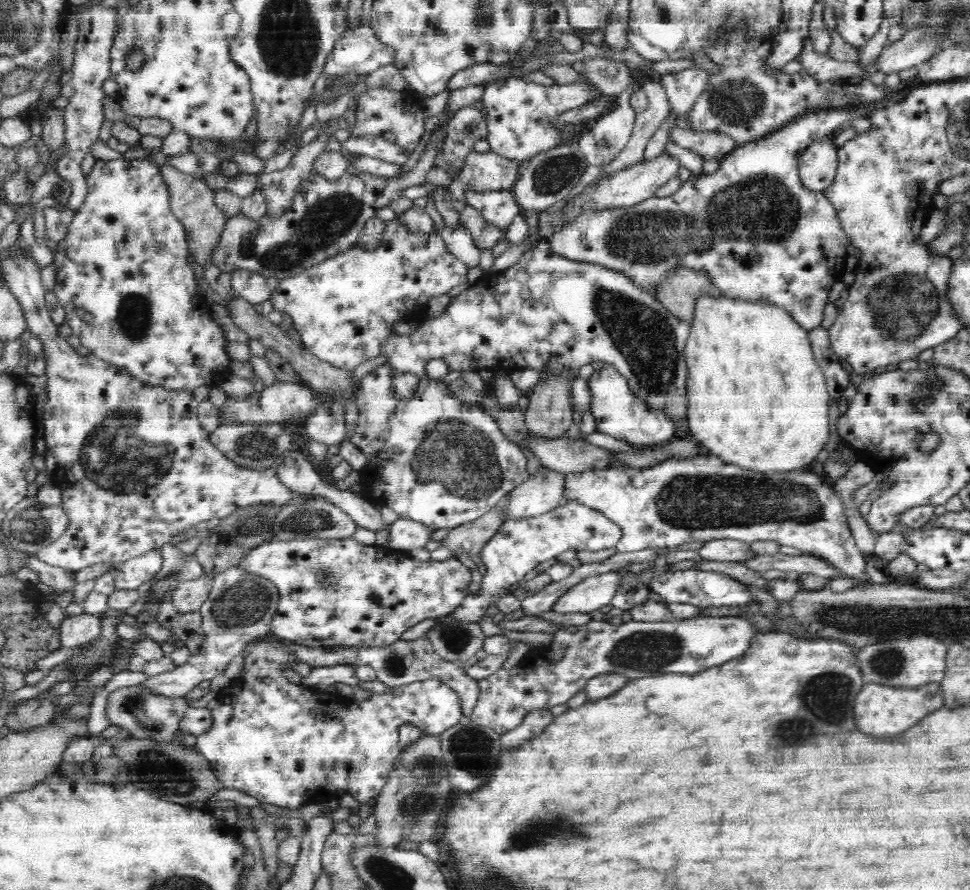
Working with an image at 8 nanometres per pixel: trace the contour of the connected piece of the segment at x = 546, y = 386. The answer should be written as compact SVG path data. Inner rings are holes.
M546 362L544 370L540 370L539 379L535 386L529 388L528 407L524 413L525 426L530 432L545 436L546 438L556 438L566 434L568 427L572 424L573 410L573 384L578 378L578 372L571 368L569 364L553 364Z

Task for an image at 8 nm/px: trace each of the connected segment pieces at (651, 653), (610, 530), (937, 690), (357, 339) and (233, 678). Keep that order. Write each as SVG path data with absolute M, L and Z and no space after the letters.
M694 617L670 622L629 621L613 625L609 621L591 620L580 626L566 625L553 633L549 644L530 649L518 666L506 670L498 668L492 676L477 682L478 702L474 707L471 723L478 727L490 727L499 735L521 726L530 714L548 712L554 706L567 704L582 694L592 678L620 674L629 681L656 677L664 674L698 674L739 658L747 651L754 627L742 618Z
M566 500L552 512L534 518L504 521L496 534L481 548L480 562L486 568L479 595L471 595L455 610L456 619L478 622L490 604L504 594L506 588L520 583L540 562L552 560L565 550L613 549L622 538L622 529L601 510L590 508L579 500Z
M878 684L865 685L854 700L854 724L856 728L870 736L870 738L892 738L908 728L912 728L916 722L920 722L924 716L932 714L934 710L944 707L941 686L932 684L918 689L894 688Z
M397 218L386 223L383 242L376 254L354 247L299 275L279 281L270 300L275 310L290 315L304 349L338 368L354 370L361 362L380 355L380 342L393 332L393 324L408 319L417 307L427 304L433 296L446 294L454 286L466 283L468 269L466 263L447 250L440 238L417 236Z
M276 637L276 641L266 642L249 642L242 654L244 654L244 667L240 672L232 674L224 682L220 683L219 692L221 697L218 700L218 706L212 711L213 727L206 733L202 733L197 737L195 750L200 755L209 760L210 769L215 773L226 789L236 789L244 792L259 802L266 802L266 804L274 804L274 806L282 806L282 808L300 808L306 804L322 804L333 806L338 804L341 796L352 796L360 804L372 806L374 808L378 796L382 794L386 786L388 786L388 779L391 772L395 769L395 762L400 756L401 750L399 745L399 728L402 726L416 726L424 735L439 737L445 730L457 726L464 722L461 710L461 701L458 695L448 683L444 683L440 678L428 678L420 680L419 682L412 682L403 686L394 686L392 689L382 693L372 693L365 700L356 700L354 698L318 698L316 692L306 692L308 689L301 684L292 684L284 676L284 670L290 667L290 664L297 662L294 656L290 656L288 648L284 644L280 644L281 638Z

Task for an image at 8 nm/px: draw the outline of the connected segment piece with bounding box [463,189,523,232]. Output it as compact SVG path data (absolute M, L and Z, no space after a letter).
M466 189L463 193L463 201L471 208L479 210L488 224L502 232L506 231L516 216L523 214L510 190L480 194Z

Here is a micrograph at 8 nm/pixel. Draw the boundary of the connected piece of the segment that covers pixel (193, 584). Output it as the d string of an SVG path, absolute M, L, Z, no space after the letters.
M204 576L195 581L184 581L170 596L172 607L182 615L198 612L211 591L212 579Z

